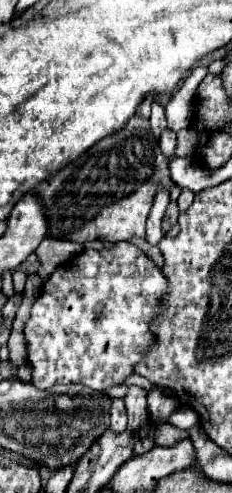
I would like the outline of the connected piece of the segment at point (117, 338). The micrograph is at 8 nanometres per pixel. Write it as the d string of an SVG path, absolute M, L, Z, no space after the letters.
M120 241L112 249L86 249L56 267L50 279L42 285L32 307L32 317L24 325L32 383L46 389L56 383L82 383L94 391L124 383L134 375L134 365L138 365L156 343L156 335L150 327L162 313L162 293L166 289L168 281L162 269L128 241Z

